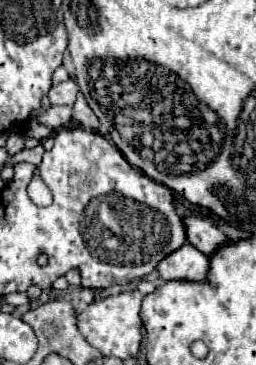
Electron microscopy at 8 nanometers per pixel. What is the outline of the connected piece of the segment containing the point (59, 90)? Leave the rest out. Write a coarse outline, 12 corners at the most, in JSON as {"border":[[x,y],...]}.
{"border":[[73,80],[53,84],[51,104],[71,106],[77,96]]}

